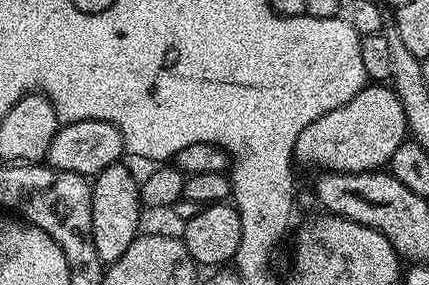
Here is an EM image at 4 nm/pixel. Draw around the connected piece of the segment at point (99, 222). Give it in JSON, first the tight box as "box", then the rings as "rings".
{"box":[92,161,141,264],"rings":[[[123,161],[115,162],[110,168],[95,175],[92,183],[92,235],[94,236],[94,252],[98,252],[100,261],[107,264],[118,260],[126,248],[141,233],[140,182],[132,175],[132,170],[124,166]]]}

